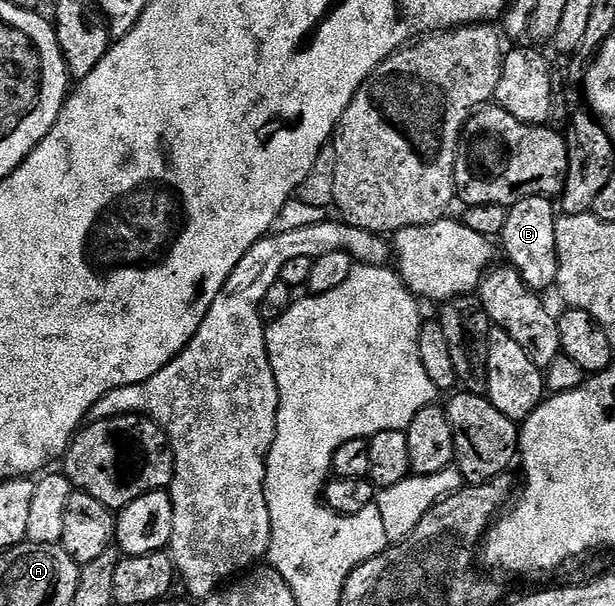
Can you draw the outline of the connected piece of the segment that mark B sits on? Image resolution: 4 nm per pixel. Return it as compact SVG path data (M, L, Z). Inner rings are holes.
M527 197L507 210L502 241L507 264L519 271L524 284L536 292L545 292L556 284L558 259L556 258L556 219L558 209L547 197Z

